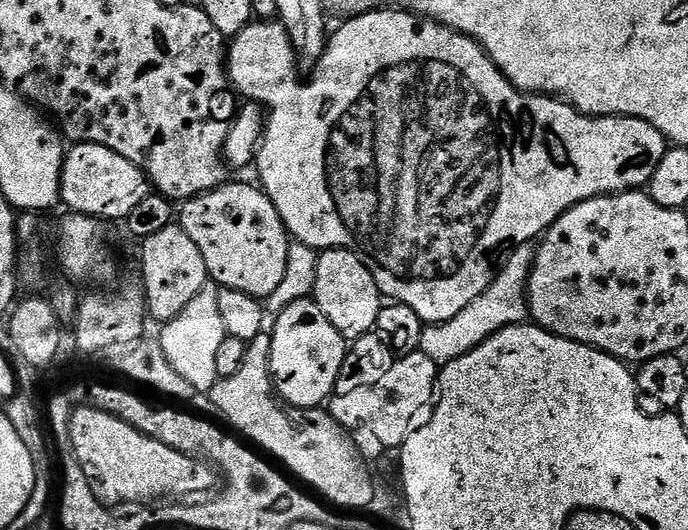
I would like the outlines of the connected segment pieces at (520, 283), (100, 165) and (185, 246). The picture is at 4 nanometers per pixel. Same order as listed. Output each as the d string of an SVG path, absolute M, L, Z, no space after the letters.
M528 246L518 248L511 253L503 267L497 271L496 281L481 296L474 298L474 302L470 302L470 306L466 306L462 314L441 324L430 324L425 327L420 351L432 359L437 366L443 366L454 362L454 358L462 358L462 354L474 350L498 330L509 328L511 324L525 323L530 316L527 290L533 259L533 249Z
M73 143L67 149L60 179L60 199L72 214L94 216L97 220L127 221L130 210L150 194L148 175L130 158L97 144Z
M176 222L168 224L166 230L158 230L158 234L143 237L141 244L144 245L140 248L140 272L144 275L142 291L147 315L151 319L153 316L154 319L160 320L159 322L178 318L178 314L182 314L182 310L190 306L194 294L198 294L198 290L202 290L202 286L209 283L210 277L206 270L206 262L202 262L202 250L198 250L198 246L190 242L190 234L186 234Z

